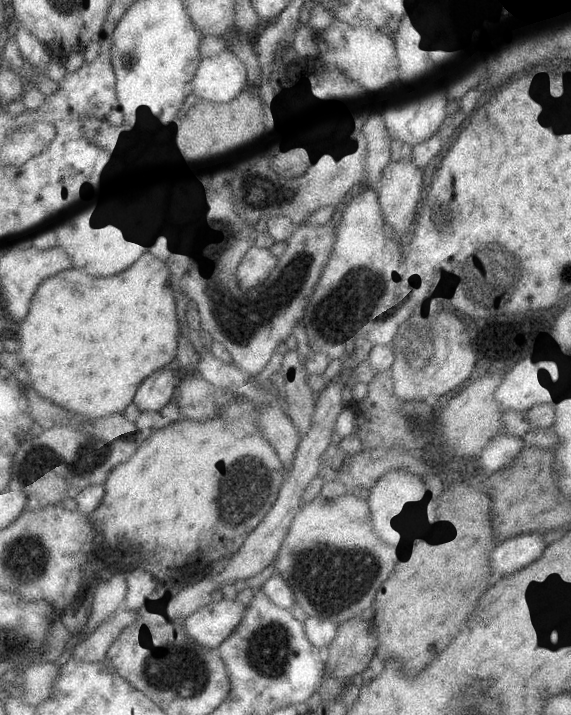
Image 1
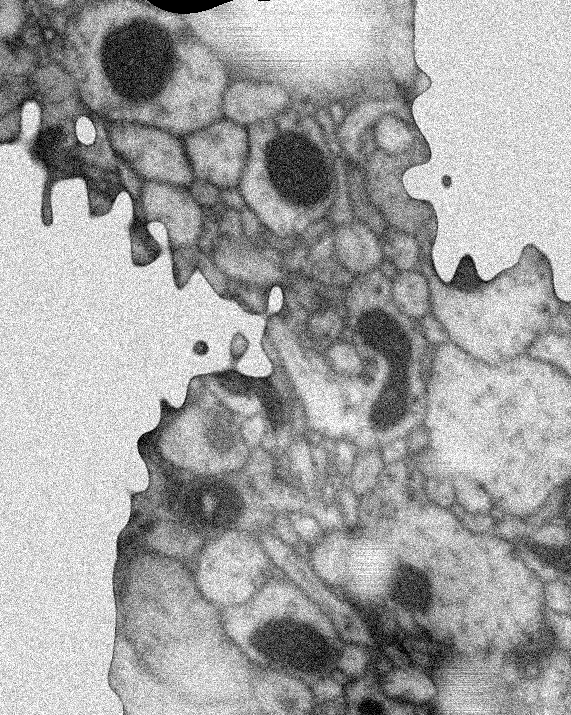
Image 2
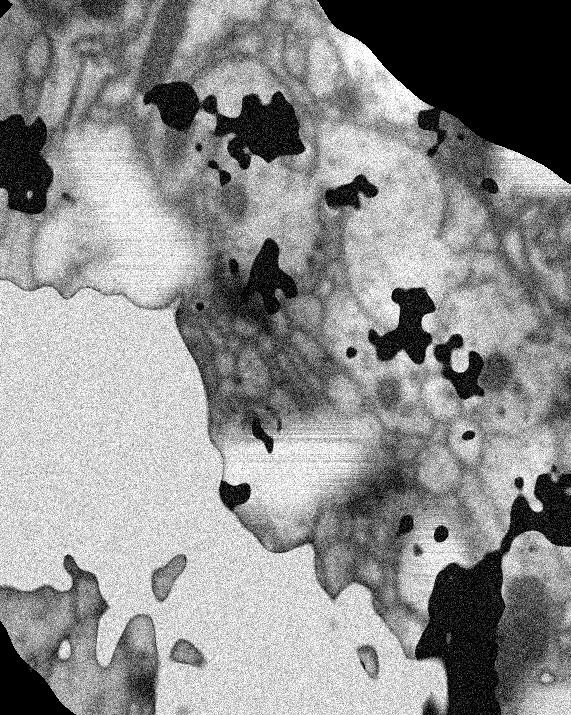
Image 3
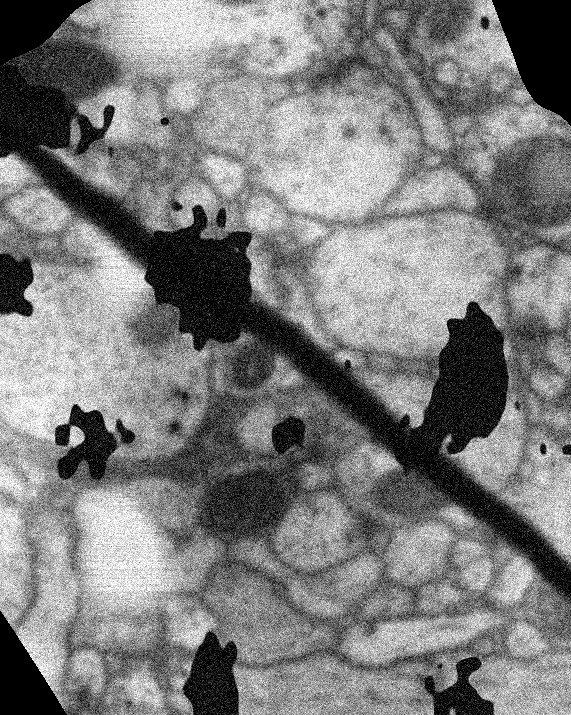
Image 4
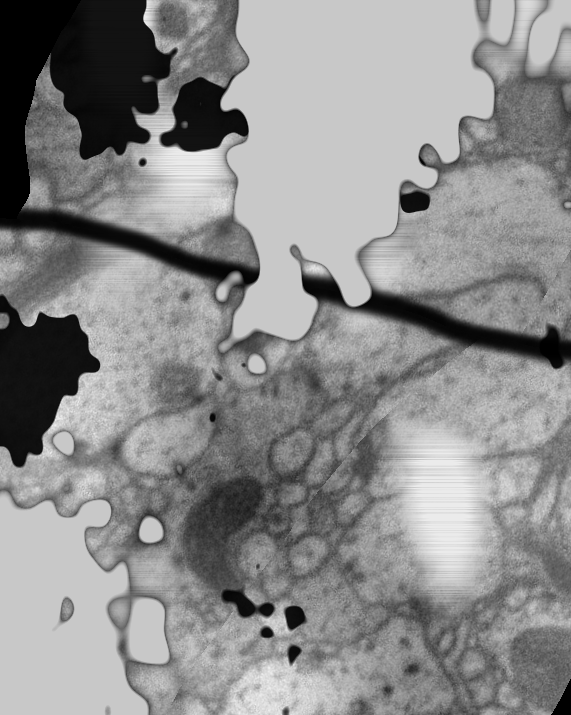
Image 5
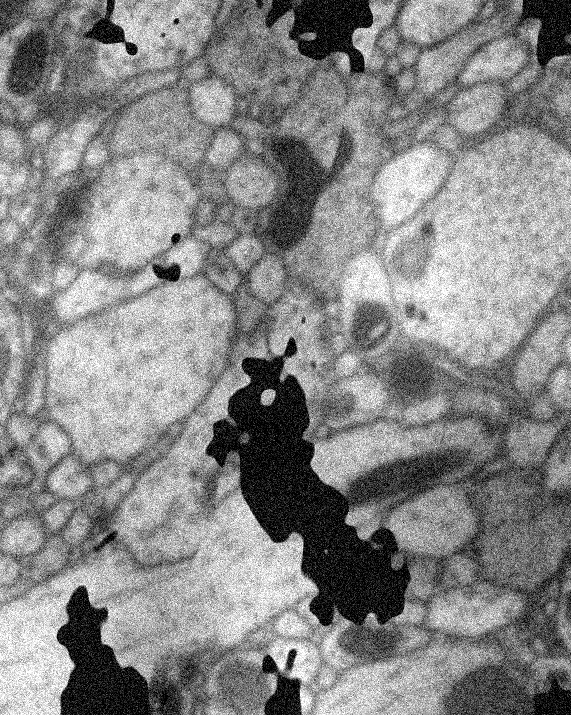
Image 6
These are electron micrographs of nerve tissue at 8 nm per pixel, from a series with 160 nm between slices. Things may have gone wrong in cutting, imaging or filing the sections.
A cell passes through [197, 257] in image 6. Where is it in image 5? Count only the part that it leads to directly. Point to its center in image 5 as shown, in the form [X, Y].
[383, 479]

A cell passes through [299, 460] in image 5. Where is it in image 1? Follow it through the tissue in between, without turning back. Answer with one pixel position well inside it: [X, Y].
[257, 262]

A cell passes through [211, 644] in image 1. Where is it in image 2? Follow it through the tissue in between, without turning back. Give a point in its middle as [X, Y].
[411, 683]

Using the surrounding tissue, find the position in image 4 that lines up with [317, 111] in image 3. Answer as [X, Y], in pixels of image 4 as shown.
[520, 357]

